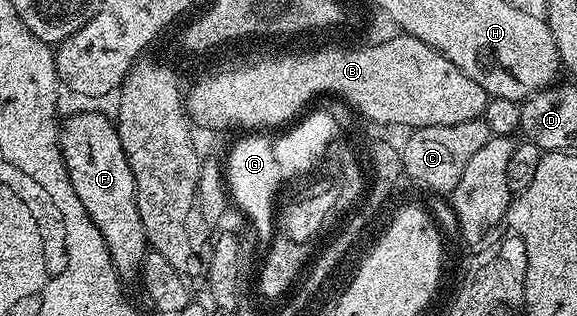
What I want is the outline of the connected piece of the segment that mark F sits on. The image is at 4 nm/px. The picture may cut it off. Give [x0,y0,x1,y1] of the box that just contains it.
[59,111,148,277]

